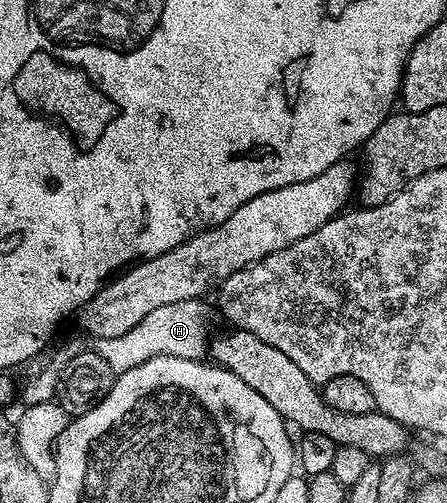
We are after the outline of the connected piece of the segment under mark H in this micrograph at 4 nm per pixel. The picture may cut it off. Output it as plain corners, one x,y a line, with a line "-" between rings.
202,299
173,302
173,306
157,306
145,314
135,326
120,336
112,336
103,344
101,354
116,373
144,364
154,356
176,356
186,360
203,360
209,352
207,308

